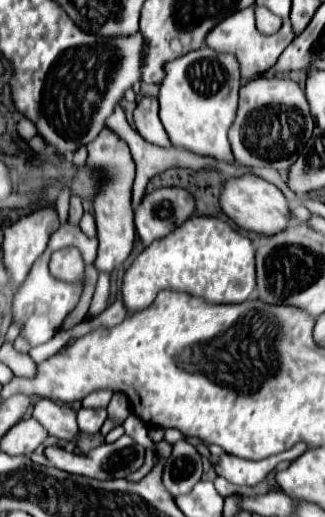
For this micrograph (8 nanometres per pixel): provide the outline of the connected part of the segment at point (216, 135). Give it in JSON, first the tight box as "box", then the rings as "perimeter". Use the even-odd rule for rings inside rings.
{"box":[159,47,241,159],"perimeter":[[[201,47],[165,65],[165,79],[159,87],[159,117],[175,147],[185,147],[199,155],[233,159],[227,133],[237,115],[241,71],[233,53],[219,53]]]}

